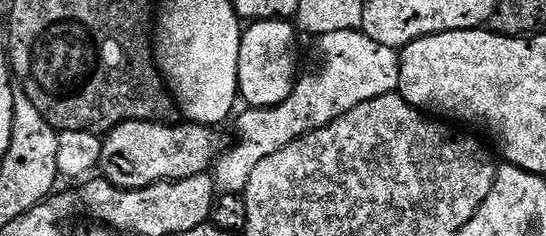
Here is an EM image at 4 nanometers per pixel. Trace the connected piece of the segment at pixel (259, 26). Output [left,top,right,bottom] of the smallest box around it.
[238,20,300,108]

